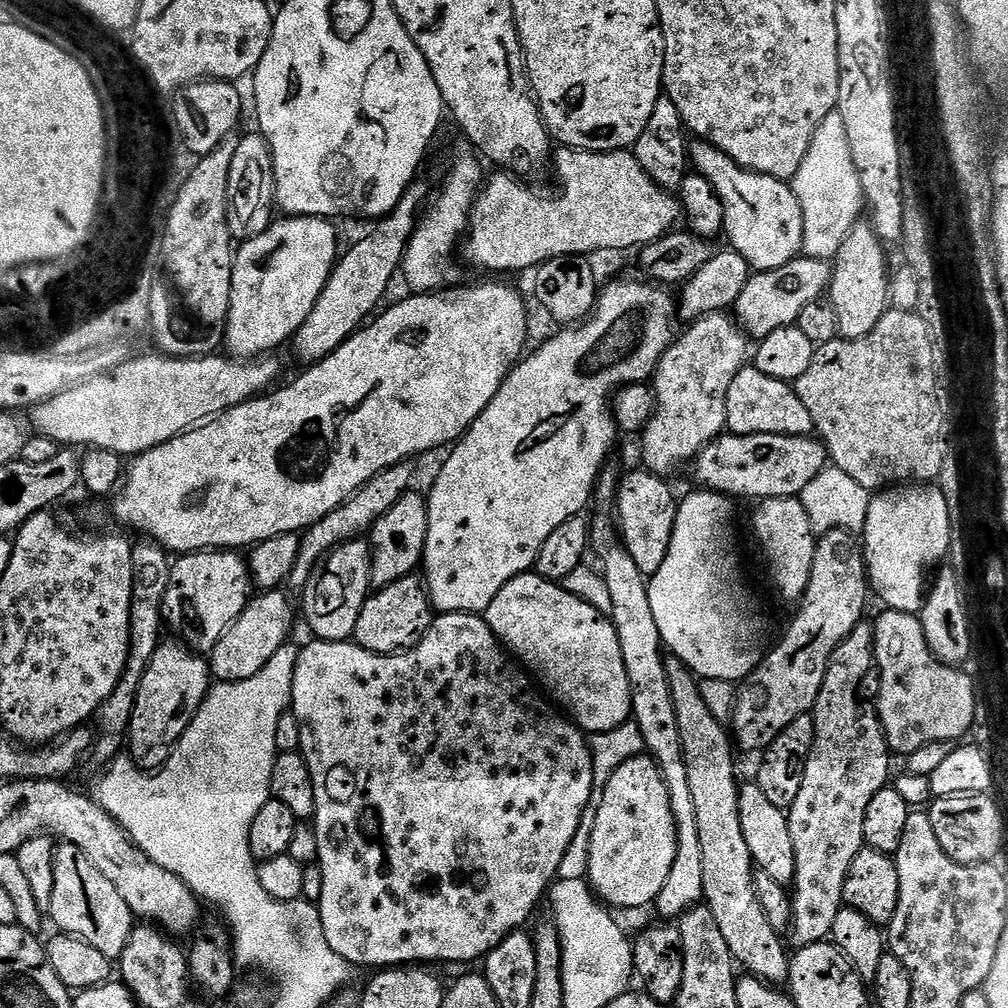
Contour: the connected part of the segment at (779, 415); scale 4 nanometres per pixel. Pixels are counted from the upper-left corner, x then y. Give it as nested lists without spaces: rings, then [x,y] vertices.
[[[746,366],[734,374],[726,394],[726,428],[731,435],[782,434],[783,436],[810,436],[814,429],[810,410],[802,406],[795,387],[787,380],[770,378],[754,366]]]

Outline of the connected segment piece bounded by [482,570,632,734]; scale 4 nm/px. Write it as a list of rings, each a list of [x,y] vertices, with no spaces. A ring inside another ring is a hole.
[[[529,570],[506,582],[482,615],[501,645],[518,658],[537,681],[540,679],[544,683],[543,691],[571,717],[577,728],[595,734],[629,723],[632,695],[630,678],[626,678],[626,662],[622,662],[622,646],[618,646],[618,634],[611,619],[594,610],[590,602],[582,602],[582,598],[570,594],[559,583],[543,580],[535,571]]]

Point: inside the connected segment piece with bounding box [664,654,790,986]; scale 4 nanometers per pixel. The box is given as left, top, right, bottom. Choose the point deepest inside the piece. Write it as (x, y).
(728, 877)

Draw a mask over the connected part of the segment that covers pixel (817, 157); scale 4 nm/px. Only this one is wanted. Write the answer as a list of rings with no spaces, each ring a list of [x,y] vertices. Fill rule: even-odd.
[[[839,110],[832,112],[818,126],[814,138],[810,142],[810,150],[806,158],[802,158],[802,166],[798,166],[798,174],[790,181],[794,194],[798,198],[798,206],[802,206],[804,218],[803,255],[813,256],[819,260],[831,261],[838,254],[842,242],[846,242],[846,234],[861,219],[860,211],[865,211],[864,191],[860,185],[860,175],[854,166],[854,158],[850,158],[850,142],[846,142],[846,126],[842,126],[842,114]]]

